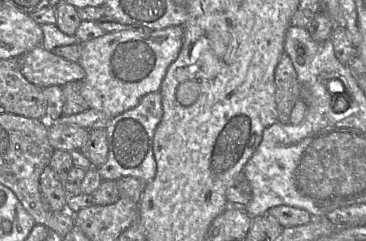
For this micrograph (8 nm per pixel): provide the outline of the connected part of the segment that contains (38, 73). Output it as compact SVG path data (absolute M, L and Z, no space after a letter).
M37 46L20 58L21 72L32 84L45 88L80 81L85 72L78 62L72 62Z

